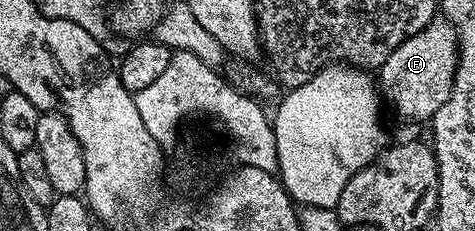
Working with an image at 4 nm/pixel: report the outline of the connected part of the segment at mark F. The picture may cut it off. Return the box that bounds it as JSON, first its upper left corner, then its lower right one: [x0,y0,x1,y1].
[377,18,458,121]

